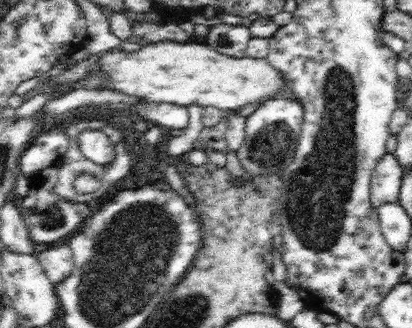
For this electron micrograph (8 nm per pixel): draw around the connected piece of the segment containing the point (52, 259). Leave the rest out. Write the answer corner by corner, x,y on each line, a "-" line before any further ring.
62,245
36,255
50,282
56,285
66,279
75,268
71,247

